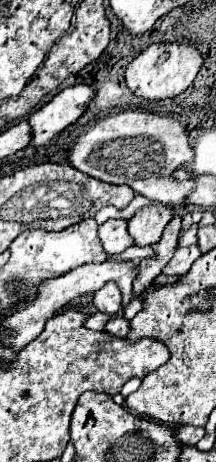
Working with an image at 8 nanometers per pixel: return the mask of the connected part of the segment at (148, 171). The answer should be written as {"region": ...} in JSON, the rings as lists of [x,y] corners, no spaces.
{"region":[[[140,110],[108,114],[98,122],[98,128],[78,136],[68,152],[70,166],[80,172],[108,184],[126,184],[136,194],[165,205],[182,204],[192,192],[194,182],[183,184],[172,179],[174,170],[192,158],[188,132],[176,120]]]}

